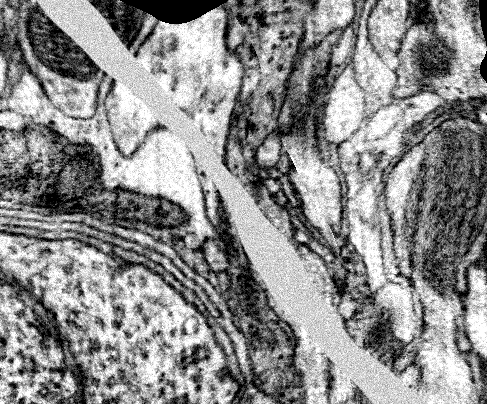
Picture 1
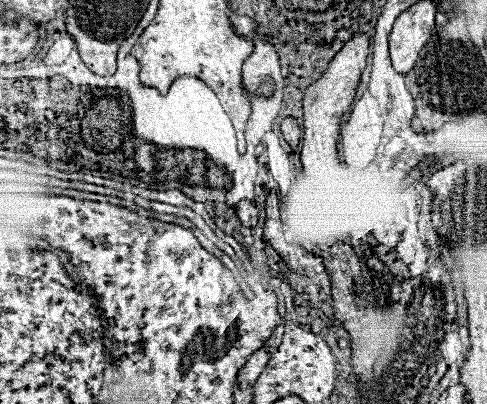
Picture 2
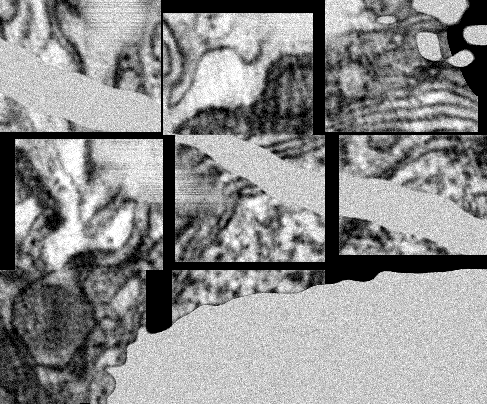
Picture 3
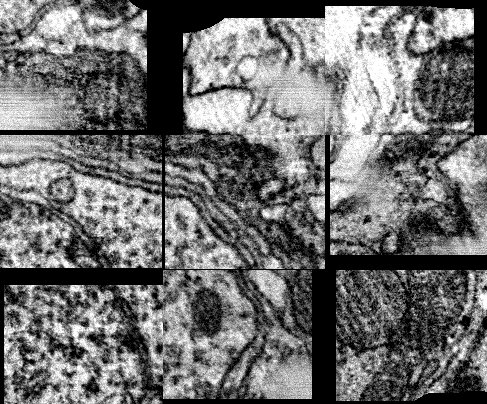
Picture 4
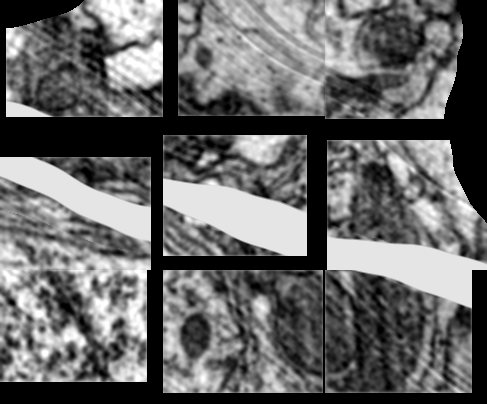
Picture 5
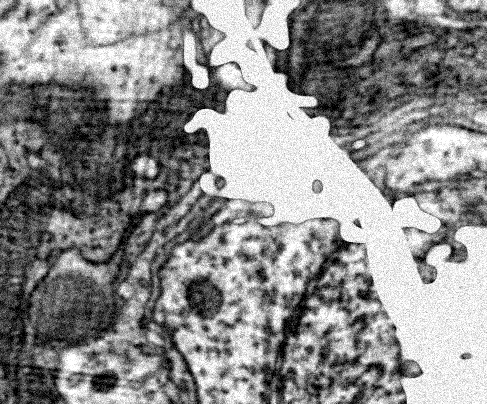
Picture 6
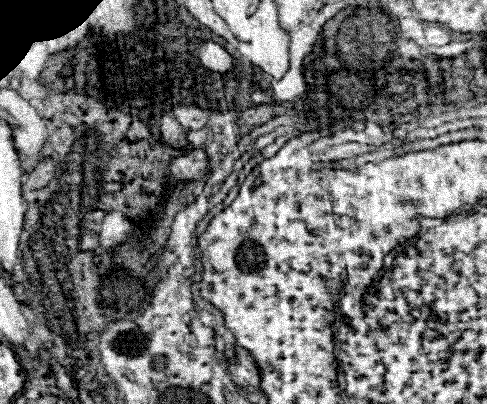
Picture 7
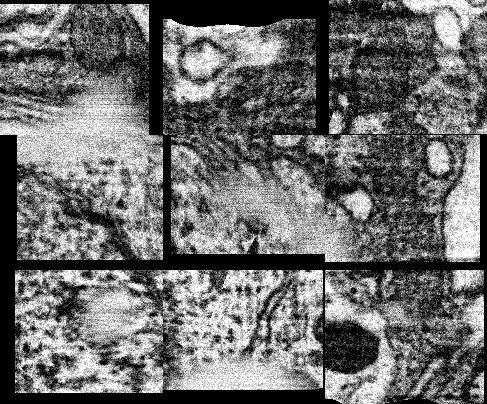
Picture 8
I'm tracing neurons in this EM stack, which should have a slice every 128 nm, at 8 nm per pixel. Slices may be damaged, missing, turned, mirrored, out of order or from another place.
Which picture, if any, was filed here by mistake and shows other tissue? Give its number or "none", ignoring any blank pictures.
none

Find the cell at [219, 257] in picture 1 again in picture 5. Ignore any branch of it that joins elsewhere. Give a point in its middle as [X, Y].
[209, 157]

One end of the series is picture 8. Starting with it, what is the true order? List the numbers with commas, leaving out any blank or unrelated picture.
8, 7, 6, 5, 4, 3, 2, 1

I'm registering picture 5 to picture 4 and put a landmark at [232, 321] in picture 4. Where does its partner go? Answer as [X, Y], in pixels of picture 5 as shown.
[217, 352]

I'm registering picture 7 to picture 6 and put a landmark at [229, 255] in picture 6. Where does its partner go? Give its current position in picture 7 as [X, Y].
[273, 225]

